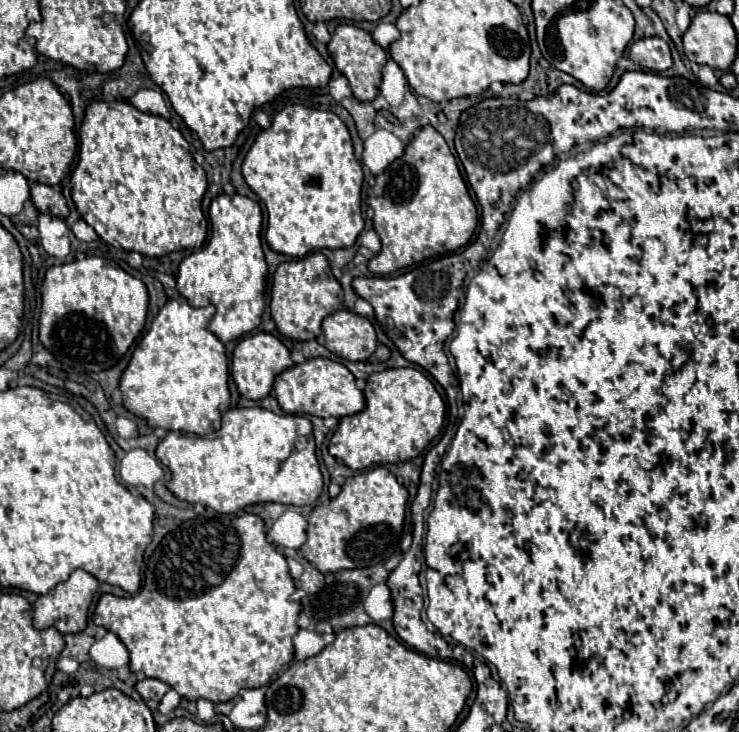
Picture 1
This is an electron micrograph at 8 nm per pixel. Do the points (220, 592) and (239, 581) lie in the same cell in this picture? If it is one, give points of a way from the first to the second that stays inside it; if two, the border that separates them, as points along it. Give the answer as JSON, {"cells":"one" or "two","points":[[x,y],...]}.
{"cells":"one","points":[[229,589]]}

